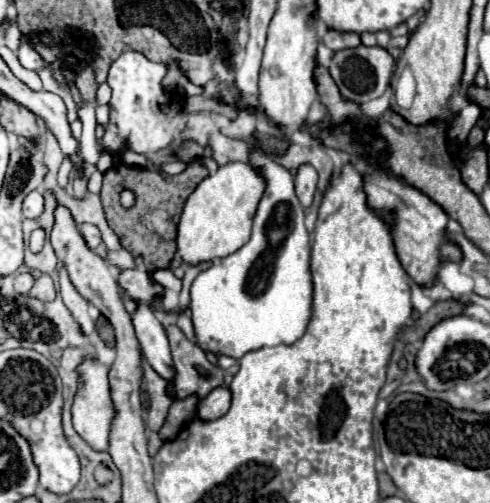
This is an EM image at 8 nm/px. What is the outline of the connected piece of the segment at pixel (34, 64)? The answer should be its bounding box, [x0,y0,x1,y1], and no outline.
[18,34,46,70]

